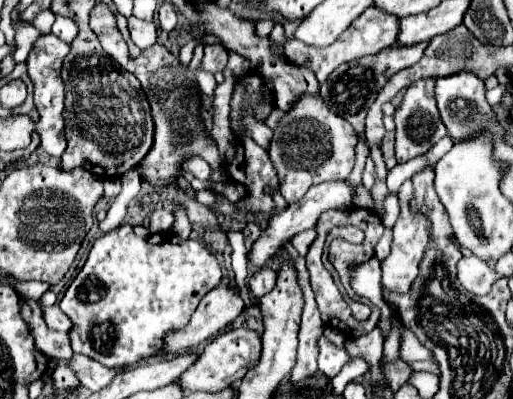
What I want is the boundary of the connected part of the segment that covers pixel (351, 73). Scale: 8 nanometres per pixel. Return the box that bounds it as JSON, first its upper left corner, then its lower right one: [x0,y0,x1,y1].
[321,44,425,132]

